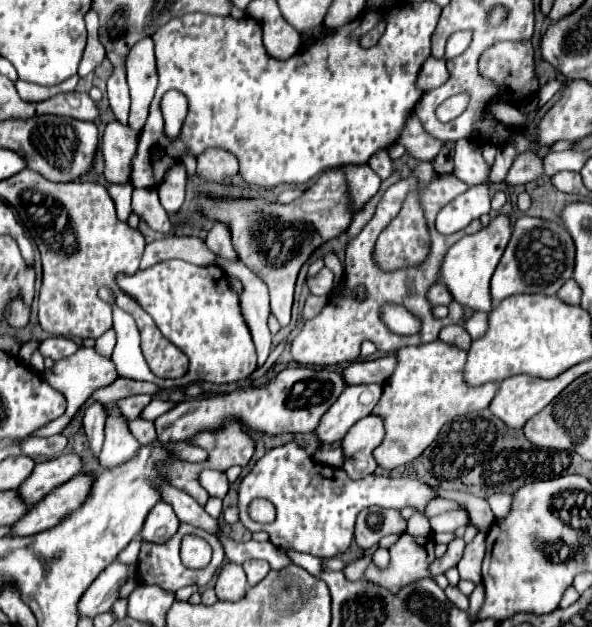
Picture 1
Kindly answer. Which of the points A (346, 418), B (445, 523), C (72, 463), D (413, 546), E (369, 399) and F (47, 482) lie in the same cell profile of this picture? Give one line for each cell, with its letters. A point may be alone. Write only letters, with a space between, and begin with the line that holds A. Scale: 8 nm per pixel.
A E
B
C F
D

